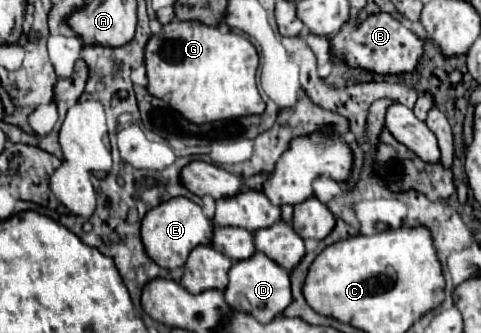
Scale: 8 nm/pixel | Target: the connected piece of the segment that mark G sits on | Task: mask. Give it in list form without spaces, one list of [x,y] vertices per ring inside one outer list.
[[[171,21],[163,25],[161,31],[151,37],[151,45],[147,45],[145,49],[145,67],[149,79],[147,91],[169,103],[187,121],[197,125],[263,113],[265,101],[261,99],[255,83],[257,65],[259,65],[257,49],[245,35],[233,31],[221,31],[211,25],[201,25],[199,21]]]

